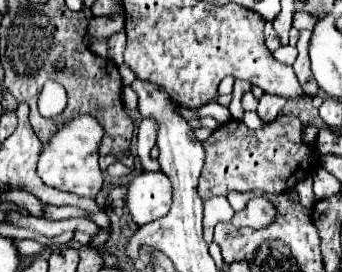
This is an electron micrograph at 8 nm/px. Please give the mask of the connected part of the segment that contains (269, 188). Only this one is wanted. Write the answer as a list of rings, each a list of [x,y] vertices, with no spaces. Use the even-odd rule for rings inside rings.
[[[279,114],[275,122],[261,130],[249,130],[239,120],[221,124],[207,140],[207,160],[199,176],[199,196],[203,200],[227,196],[231,190],[261,188],[267,194],[281,194],[293,188],[299,180],[311,174],[319,162],[313,158],[313,148],[303,142],[303,122],[295,116]]]

